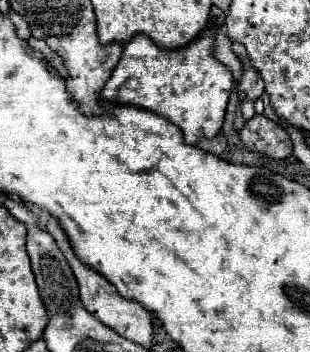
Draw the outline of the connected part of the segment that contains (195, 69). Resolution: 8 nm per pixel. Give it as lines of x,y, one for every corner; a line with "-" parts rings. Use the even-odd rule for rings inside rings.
206,28
190,46
186,46
182,50
162,50
148,36
144,36
144,34
134,36
128,44
124,44
122,58
120,58
118,66
114,68
110,80
104,84
104,88
100,92
100,104
110,104
110,106
128,104
128,106
156,112
158,116
164,116
166,120
174,122
182,130
186,144
196,144
200,138
214,138
216,134
220,134
220,128
224,122
226,102
232,92
232,74
226,66
222,66
212,56
212,46
214,46
212,28

